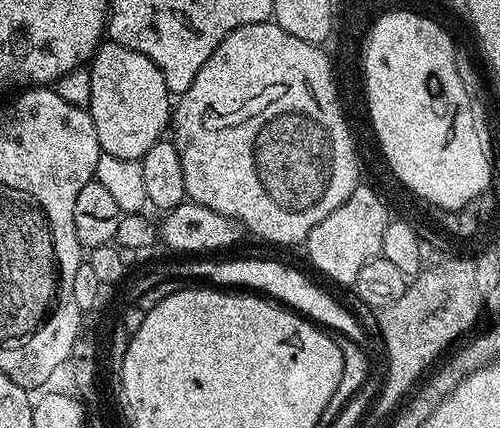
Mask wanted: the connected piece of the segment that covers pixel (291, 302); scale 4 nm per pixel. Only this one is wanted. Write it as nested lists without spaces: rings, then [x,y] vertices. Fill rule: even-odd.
[[[240,257],[228,259],[220,263],[212,261],[184,261],[174,263],[170,267],[169,275],[174,279],[180,277],[206,277],[211,284],[224,289],[245,289],[254,293],[264,294],[267,298],[298,312],[300,315],[312,320],[315,324],[327,330],[342,333],[343,338],[362,347],[366,341],[366,333],[359,321],[328,292],[320,289],[308,276],[300,270],[274,259],[260,257]]]

